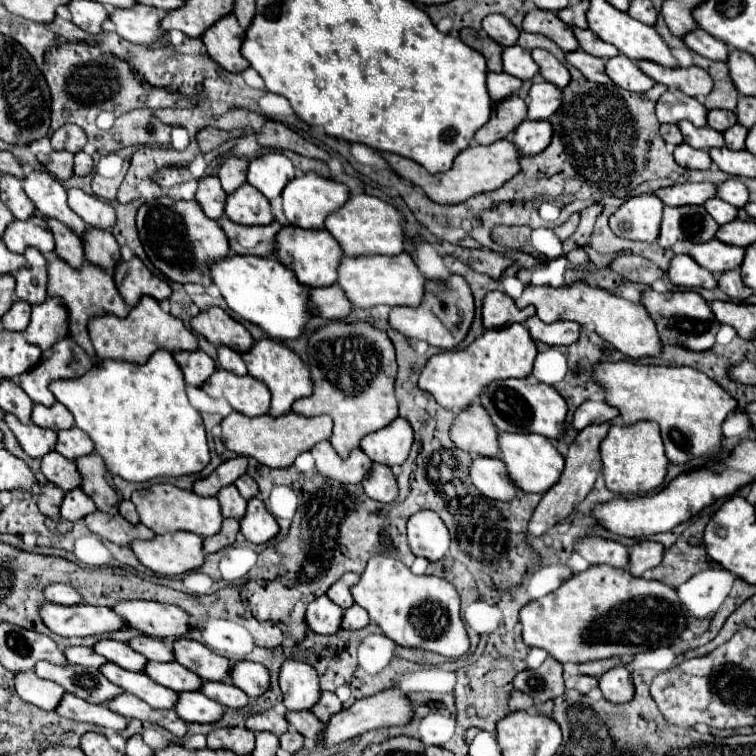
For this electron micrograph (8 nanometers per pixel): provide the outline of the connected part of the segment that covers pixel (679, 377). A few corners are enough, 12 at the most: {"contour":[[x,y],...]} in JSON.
{"contour":[[599,363],[623,423],[671,463],[713,455],[737,401],[691,367]]}

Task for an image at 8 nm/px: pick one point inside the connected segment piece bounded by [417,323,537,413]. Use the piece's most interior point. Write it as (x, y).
(455, 378)

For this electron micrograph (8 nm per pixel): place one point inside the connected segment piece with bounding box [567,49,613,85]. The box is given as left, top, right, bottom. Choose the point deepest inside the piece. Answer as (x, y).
(593, 68)

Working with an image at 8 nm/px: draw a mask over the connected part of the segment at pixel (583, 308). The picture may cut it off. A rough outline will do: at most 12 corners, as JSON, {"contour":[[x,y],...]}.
{"contour":[[585,283],[527,285],[515,305],[591,327],[631,359],[663,349],[643,305]]}

